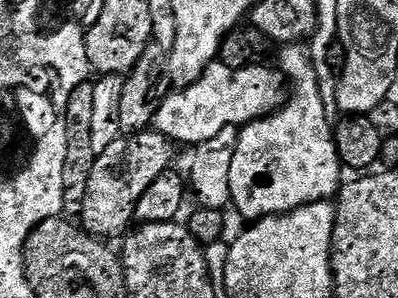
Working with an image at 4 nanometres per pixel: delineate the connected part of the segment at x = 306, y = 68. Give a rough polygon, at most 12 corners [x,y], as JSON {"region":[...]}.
{"region":[[304,48],[277,63],[293,98],[232,147],[246,221],[333,200],[344,168]]}

